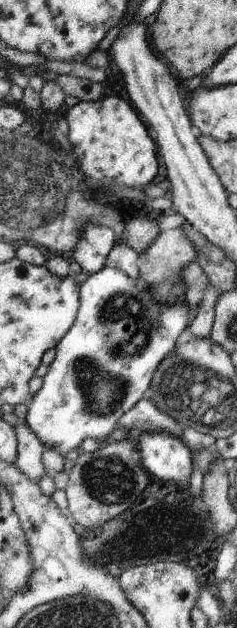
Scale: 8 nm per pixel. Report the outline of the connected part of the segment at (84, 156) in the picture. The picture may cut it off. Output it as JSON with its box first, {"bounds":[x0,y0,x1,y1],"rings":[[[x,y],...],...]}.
{"bounds":[63,96,160,192],"rings":[[[103,96],[94,101],[79,101],[73,107],[67,107],[63,115],[69,126],[70,146],[76,156],[71,161],[82,166],[88,190],[102,192],[114,184],[142,189],[152,183],[160,170],[158,156],[154,152],[156,148],[146,126],[126,100],[118,96]]]}

